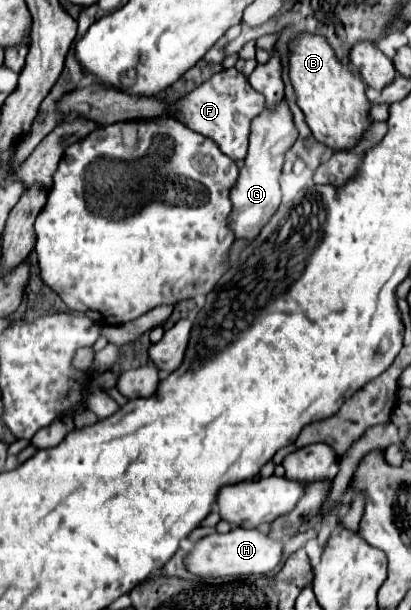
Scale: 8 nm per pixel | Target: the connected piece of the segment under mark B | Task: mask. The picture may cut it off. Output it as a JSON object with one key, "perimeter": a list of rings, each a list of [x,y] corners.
{"perimeter":[[[303,34],[295,38],[289,68],[297,104],[303,110],[313,136],[331,150],[347,150],[347,146],[355,146],[355,142],[359,142],[371,126],[371,102],[365,96],[365,84],[353,76],[349,66],[337,60],[327,40],[317,34]]]}

